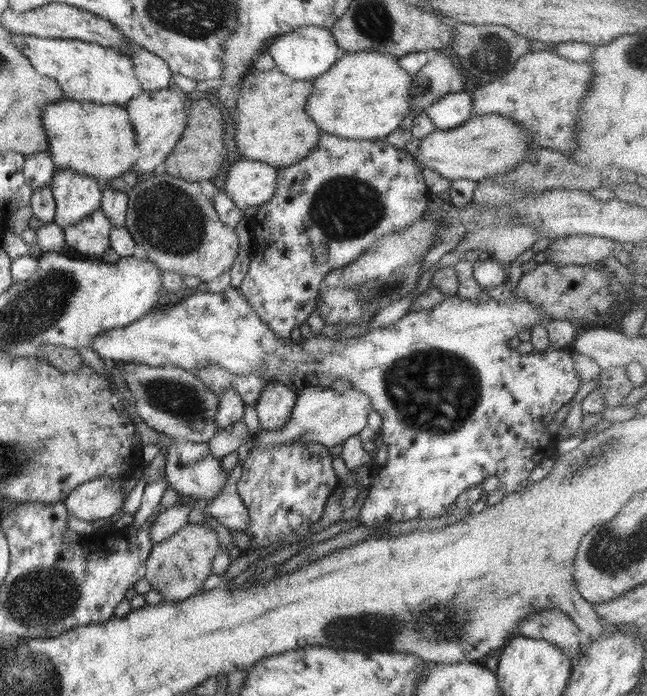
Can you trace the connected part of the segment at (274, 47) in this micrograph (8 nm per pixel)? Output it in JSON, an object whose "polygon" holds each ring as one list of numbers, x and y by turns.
{"polygon":[[301,26,290,34,282,34,264,50,270,53,276,68,286,76,294,80,310,81,330,70,330,67,346,53,345,50,339,48,327,28,317,26]]}

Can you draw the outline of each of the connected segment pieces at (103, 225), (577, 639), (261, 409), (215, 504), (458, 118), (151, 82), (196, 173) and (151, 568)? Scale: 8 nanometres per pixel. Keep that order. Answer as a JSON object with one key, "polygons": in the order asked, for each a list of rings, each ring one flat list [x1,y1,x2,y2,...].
{"polygons":[[[101,208,76,225,62,229,65,244,90,259,102,259,102,254,110,249,109,235,112,224]],[[559,608,537,610,518,625,517,632,528,638,539,638,555,644,571,662,577,663,581,650,588,644,582,632]],[[269,383,253,406,262,429,280,430,288,421,297,401,296,392,288,384]],[[236,465,230,472,230,480,211,503,204,505,204,512,230,530,244,530,249,525,246,505,237,491,237,481,242,472,242,465]],[[458,91,439,98,425,109,436,129,450,130,458,128,473,114,472,97,466,91]],[[141,47,140,50,134,52,130,60,133,62,133,71,142,90,154,92,169,88,168,84,173,72,163,58]],[[209,99,191,100,187,108,186,128,170,151,163,165,163,171,187,181,213,181,220,168,226,168,227,159,224,150,226,123,221,109,210,103]],[[188,523,170,535,170,538,155,544,149,552,145,564,145,577,151,588,162,594,165,601,183,601,202,592,202,586,212,574,212,559,220,550,220,541,215,530,207,523,204,525]]]}

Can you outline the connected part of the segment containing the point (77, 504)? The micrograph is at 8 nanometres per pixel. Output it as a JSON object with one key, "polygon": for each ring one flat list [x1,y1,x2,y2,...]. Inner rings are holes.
{"polygon":[[94,478,67,495,63,500,67,512,85,521,117,517,125,501,124,478]]}

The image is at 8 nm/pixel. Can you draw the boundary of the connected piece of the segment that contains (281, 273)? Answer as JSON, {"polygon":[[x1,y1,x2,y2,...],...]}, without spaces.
{"polygon":[[322,133,319,136,318,145,310,151,310,154,307,154,302,160,290,166,279,167,274,196,272,196,270,202,260,206,256,216,248,218,248,226,254,233,252,244,254,254,248,274,244,278,241,287,237,289,241,291,241,295,250,303,254,312,277,334,278,338,284,338,284,340,292,342,290,332,301,325,314,312,316,298,322,282,328,280,332,274,348,266,351,262,354,262,354,259,364,254,370,246,374,246,374,242,378,242,382,236,394,234,394,232,402,232,408,226,412,226,416,220,420,220,426,214,430,193,423,181,421,167,415,161,412,153,408,153,406,149,392,146,385,138,348,140,347,138,338,138,333,134]]}

